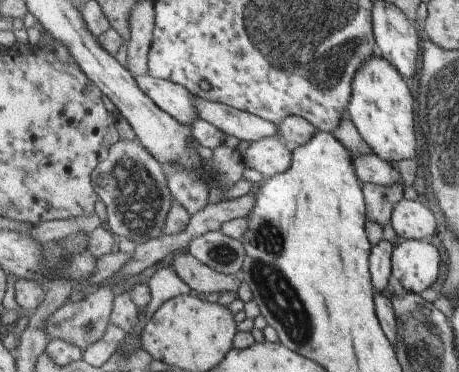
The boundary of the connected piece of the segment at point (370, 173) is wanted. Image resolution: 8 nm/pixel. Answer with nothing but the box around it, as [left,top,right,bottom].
[350,150,402,186]

